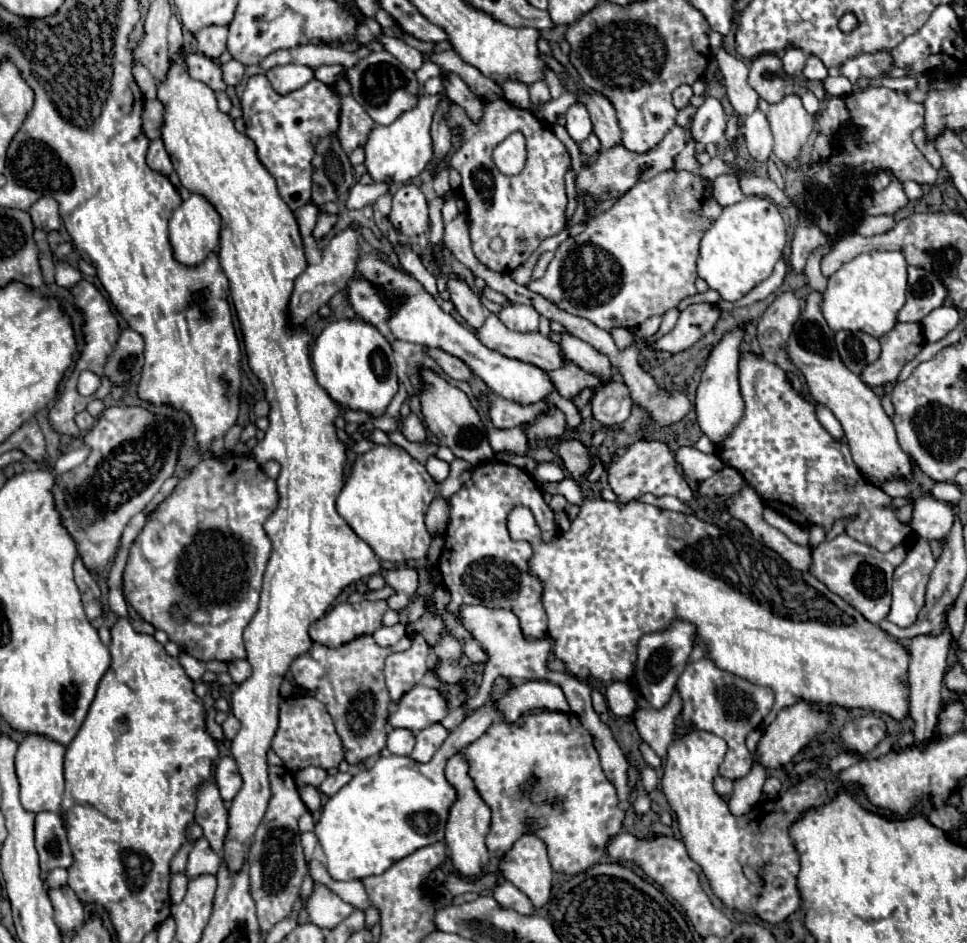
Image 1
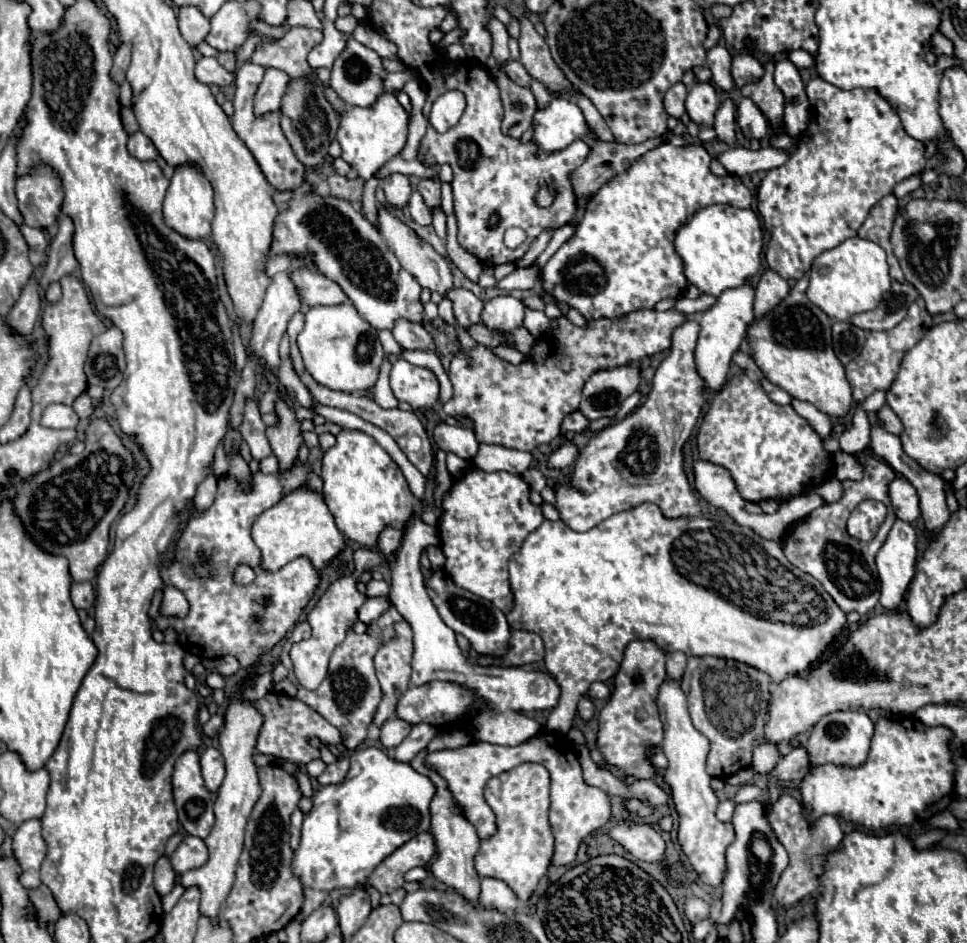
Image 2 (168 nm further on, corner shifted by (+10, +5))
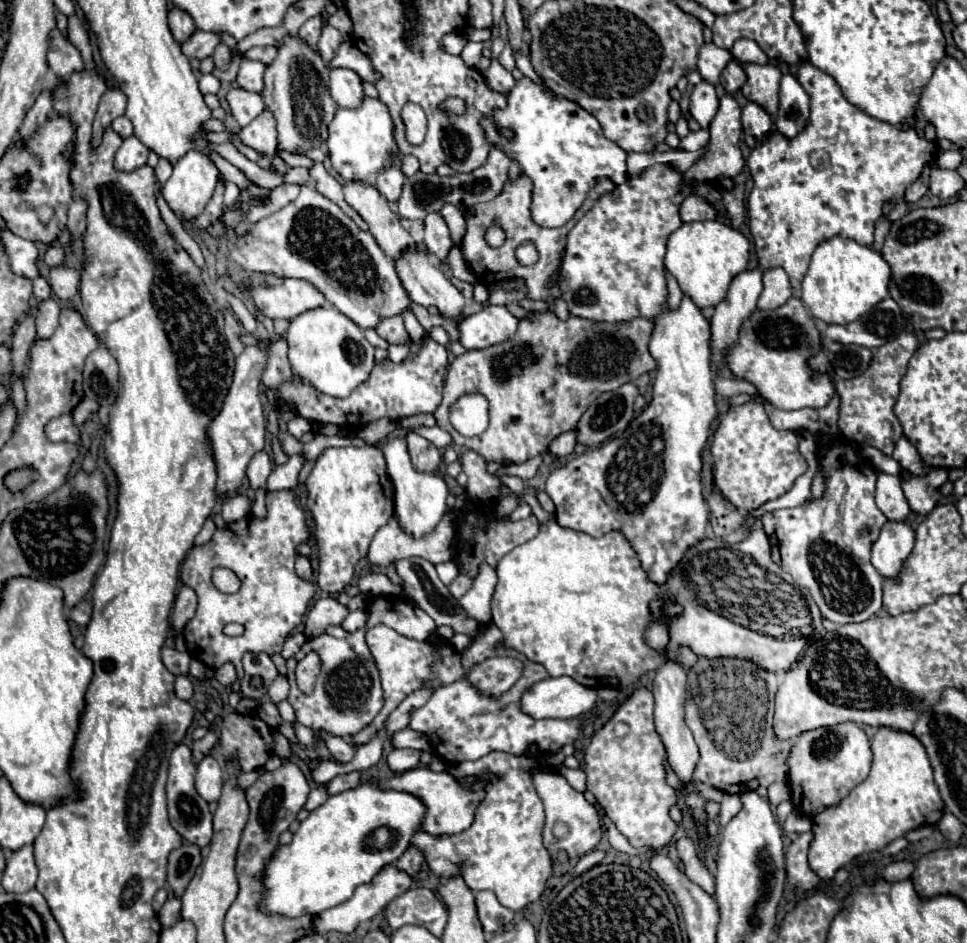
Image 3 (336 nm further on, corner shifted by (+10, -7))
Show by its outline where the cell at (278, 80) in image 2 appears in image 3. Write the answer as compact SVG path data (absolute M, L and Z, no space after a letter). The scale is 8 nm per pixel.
M266 110L266 116L258 116L258 120L242 128L238 138L242 144L254 148L256 152L274 156L278 146L276 146L276 124L274 116L270 116L270 110Z

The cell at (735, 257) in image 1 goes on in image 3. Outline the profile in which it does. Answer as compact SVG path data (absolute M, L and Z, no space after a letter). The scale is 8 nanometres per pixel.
M720 220L682 224L668 236L664 266L674 274L684 294L688 294L700 308L716 306L726 296L730 280L748 266L748 240L734 228L724 226Z

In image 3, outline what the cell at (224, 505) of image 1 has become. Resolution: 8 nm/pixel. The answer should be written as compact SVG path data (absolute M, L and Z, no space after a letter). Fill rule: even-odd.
M278 490L266 494L268 516L258 520L248 516L216 530L212 540L204 546L194 546L182 564L182 584L190 586L198 594L196 616L186 624L184 638L190 656L216 670L224 662L236 666L238 678L244 676L242 656L244 652L276 654L282 650L286 636L302 622L308 602L314 596L310 580L302 580L294 572L294 560L298 558L296 546L310 538L310 524L306 514L298 506L290 490ZM216 566L230 568L238 574L242 586L236 594L224 594L212 584L212 570ZM230 622L238 622L246 628L242 636L224 636L222 628Z

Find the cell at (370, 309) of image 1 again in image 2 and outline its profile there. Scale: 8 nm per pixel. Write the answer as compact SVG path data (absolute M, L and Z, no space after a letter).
M302 268L294 272L292 280L298 286L302 302L308 306L336 306L336 304L348 302L348 296L344 294L344 290L318 270Z

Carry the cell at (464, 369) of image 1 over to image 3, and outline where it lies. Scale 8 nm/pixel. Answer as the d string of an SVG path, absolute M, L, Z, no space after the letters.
M402 316L382 318L382 320L378 322L378 326L376 326L376 332L378 332L384 340L388 340L388 342L392 342L392 344L402 344L402 342L408 342L408 340L410 340L410 336L408 336L408 332L406 332L406 328L404 328L404 322L402 322Z

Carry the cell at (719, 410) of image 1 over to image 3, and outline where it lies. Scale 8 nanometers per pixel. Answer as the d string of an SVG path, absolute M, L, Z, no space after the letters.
M760 266L736 274L726 292L726 298L716 306L716 312L710 320L710 344L714 362L722 362L722 350L730 348L730 344L738 340L742 320L754 312L758 296L762 292L762 274L764 270Z

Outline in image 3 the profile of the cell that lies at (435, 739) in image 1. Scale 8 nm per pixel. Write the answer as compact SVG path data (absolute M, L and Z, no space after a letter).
M394 748L388 758L386 758L388 766L392 772L402 774L406 770L412 770L418 766L420 762L420 752L418 750L410 750L410 748Z

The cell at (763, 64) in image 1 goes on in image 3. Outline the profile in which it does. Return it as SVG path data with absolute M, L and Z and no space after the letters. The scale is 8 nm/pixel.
M730 60L726 64L726 68L720 74L720 86L728 92L734 94L736 90L742 88L742 84L746 82L746 72L742 70L742 66L736 60Z

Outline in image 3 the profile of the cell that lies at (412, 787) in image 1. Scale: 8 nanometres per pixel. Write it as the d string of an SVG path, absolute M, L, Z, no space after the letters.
M368 782L330 796L326 804L312 810L310 816L298 824L292 842L280 844L264 866L264 898L258 910L268 916L298 918L304 912L310 916L318 916L320 912L346 902L356 886L370 882L386 864L396 862L406 852L406 848L410 846L410 836L420 830L424 814L426 806L416 796L410 796L406 792L382 790L378 782Z

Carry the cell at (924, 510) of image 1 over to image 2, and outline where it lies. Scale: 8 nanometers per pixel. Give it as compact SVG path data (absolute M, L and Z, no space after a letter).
M896 478L890 484L890 498L892 498L892 504L894 504L896 516L900 520L914 522L914 520L918 520L922 516L918 492L916 492L916 488L908 480Z

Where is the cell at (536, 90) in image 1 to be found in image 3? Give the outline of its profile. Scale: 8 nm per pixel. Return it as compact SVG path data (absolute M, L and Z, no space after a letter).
M492 58L492 64L490 64L488 74L486 74L486 84L488 84L488 88L492 88L496 92L506 94L514 86L514 78L508 70L504 70L500 66L500 62L496 58Z

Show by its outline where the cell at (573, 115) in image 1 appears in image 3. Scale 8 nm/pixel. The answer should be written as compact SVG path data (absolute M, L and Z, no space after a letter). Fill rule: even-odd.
M526 76L506 94L506 106L484 116L480 126L486 140L510 160L516 160L522 174L532 180L532 218L544 228L564 226L582 206L598 178L610 178L616 186L628 180L628 152L604 136L600 122L576 102L548 92L544 84L536 84ZM502 130L512 130L514 136L504 138Z

